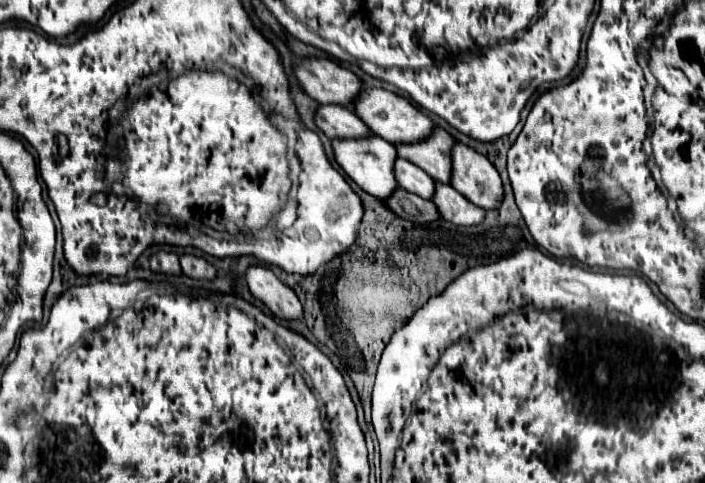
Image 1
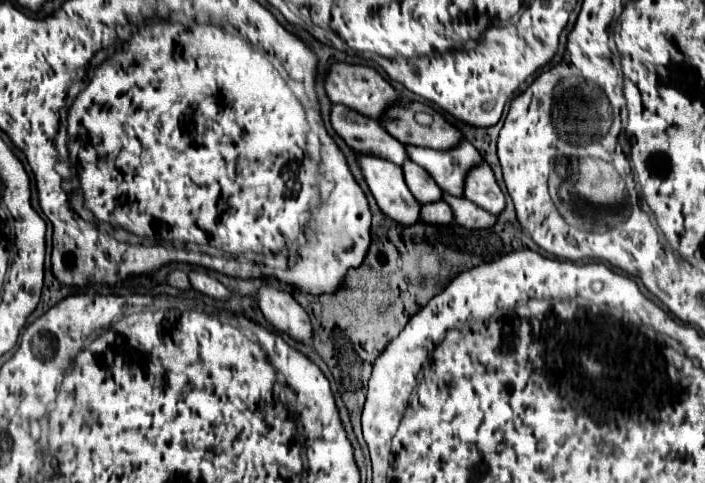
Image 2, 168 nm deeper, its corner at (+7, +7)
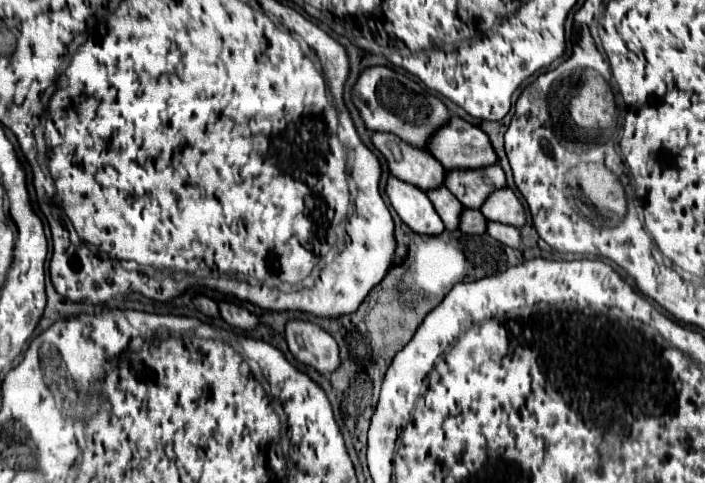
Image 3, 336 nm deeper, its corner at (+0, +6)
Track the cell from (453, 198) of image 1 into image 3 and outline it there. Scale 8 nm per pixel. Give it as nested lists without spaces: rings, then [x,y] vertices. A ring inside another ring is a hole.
[[[488,223],[488,235],[494,237],[496,241],[512,247],[512,249],[520,249],[522,247],[522,237],[518,229],[512,229],[510,225],[502,225],[502,223]]]

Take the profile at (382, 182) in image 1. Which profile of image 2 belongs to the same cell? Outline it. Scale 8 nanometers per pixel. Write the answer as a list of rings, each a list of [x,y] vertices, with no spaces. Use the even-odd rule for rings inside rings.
[[[359,154],[359,168],[363,178],[375,196],[379,208],[401,224],[415,224],[419,220],[419,202],[409,192],[403,172],[397,164],[375,156]]]

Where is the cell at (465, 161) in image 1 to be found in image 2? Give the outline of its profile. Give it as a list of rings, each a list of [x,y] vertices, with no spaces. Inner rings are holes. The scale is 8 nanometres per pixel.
[[[485,160],[475,164],[467,172],[463,196],[491,214],[499,214],[505,208],[505,196],[493,176],[493,170]]]

